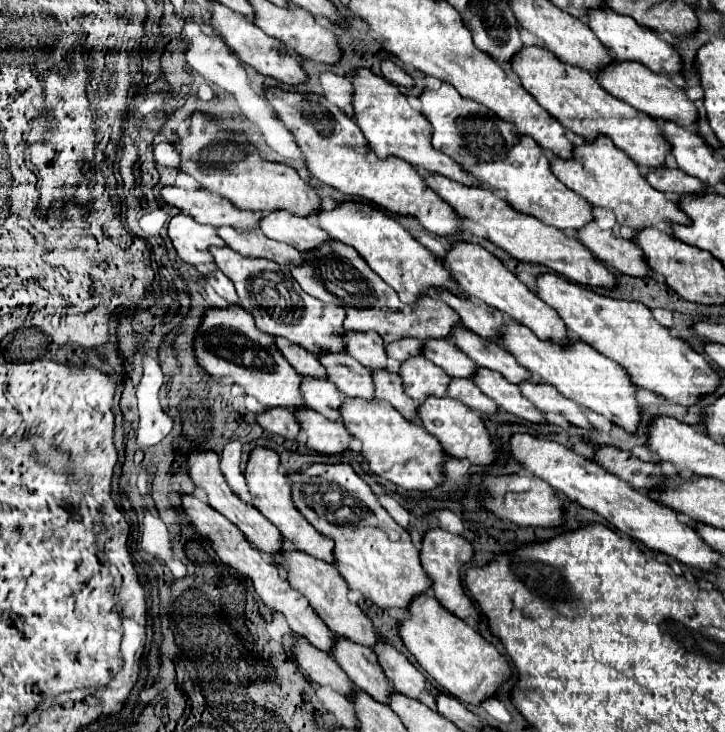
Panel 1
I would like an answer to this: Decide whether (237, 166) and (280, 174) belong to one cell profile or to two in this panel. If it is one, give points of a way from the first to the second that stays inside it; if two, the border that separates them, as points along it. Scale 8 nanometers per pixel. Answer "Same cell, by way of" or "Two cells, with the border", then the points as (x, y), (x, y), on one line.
Same cell, by way of (279, 178)

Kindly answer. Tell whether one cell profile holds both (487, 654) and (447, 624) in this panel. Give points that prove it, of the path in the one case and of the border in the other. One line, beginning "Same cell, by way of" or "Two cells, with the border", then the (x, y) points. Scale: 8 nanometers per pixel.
Same cell, by way of (481, 655), (475, 646)

